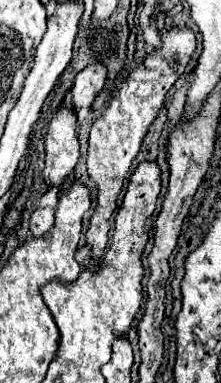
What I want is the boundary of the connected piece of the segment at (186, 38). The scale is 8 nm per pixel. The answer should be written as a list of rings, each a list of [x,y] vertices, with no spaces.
[[[176,25],[170,29],[162,29],[162,47],[154,49],[144,57],[144,61],[126,77],[122,87],[114,93],[102,117],[98,117],[92,123],[88,137],[88,173],[96,183],[98,197],[96,197],[94,215],[90,217],[90,225],[86,231],[86,241],[92,247],[94,259],[100,259],[108,245],[108,231],[112,215],[116,211],[116,201],[122,191],[124,177],[128,175],[132,161],[140,151],[140,143],[150,123],[156,119],[160,107],[164,105],[166,93],[178,81],[180,73],[186,71],[186,65],[190,63],[194,49],[196,49],[196,37],[192,29]]]

